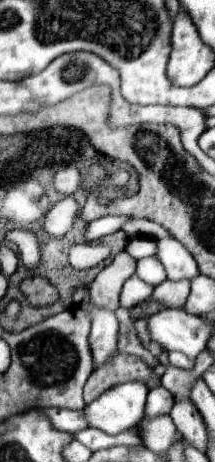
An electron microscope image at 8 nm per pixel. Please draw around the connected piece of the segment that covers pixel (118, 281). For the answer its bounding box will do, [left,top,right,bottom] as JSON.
[90,250,136,308]

